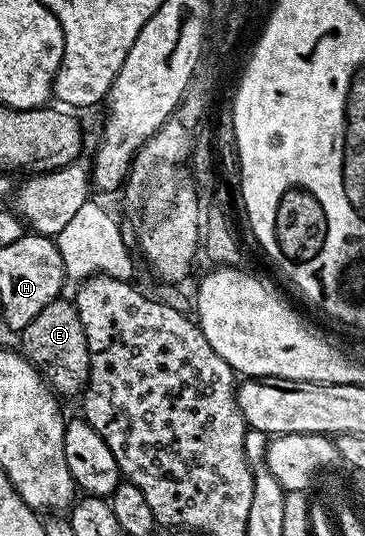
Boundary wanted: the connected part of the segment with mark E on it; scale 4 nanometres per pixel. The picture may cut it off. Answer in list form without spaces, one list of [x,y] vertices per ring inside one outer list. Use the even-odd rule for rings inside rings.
[[[61,296],[53,298],[52,302],[42,308],[42,312],[38,312],[38,316],[34,316],[34,320],[30,320],[22,332],[22,338],[23,353],[42,367],[57,395],[79,395],[85,389],[88,380],[88,345],[75,301]]]

